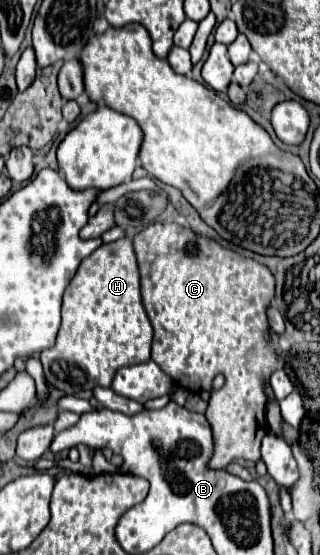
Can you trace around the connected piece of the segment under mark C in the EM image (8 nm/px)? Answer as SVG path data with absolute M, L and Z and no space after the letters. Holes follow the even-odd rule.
M152 223L134 237L142 279L142 301L154 327L152 361L158 363L178 385L190 391L208 391L210 403L206 419L214 431L214 457L210 467L226 469L234 459L260 459L260 443L268 433L264 419L266 391L264 385L272 371L284 367L278 347L278 335L268 325L268 307L274 299L276 279L272 271L248 257L224 249L218 241L194 233L178 223ZM222 373L226 383L222 389L212 389L214 377Z

